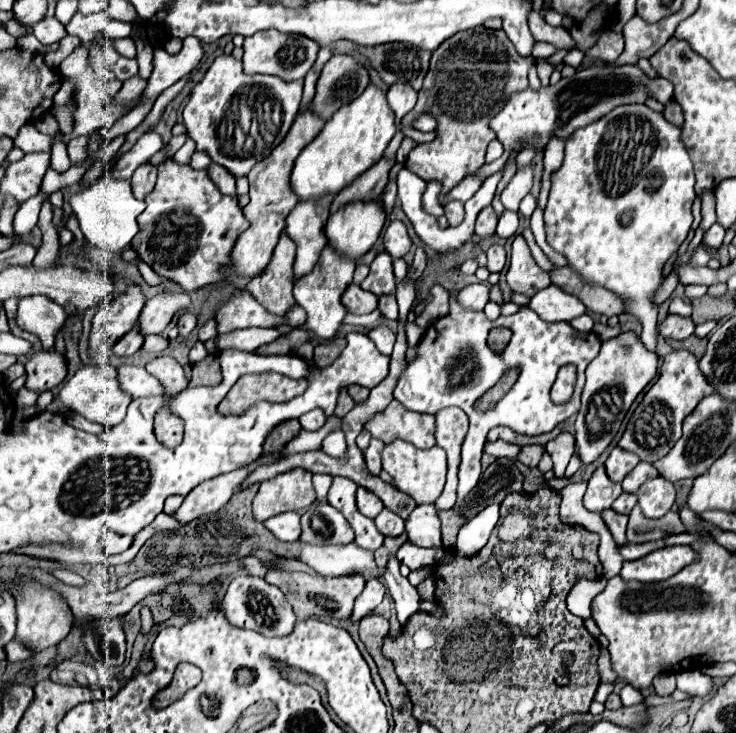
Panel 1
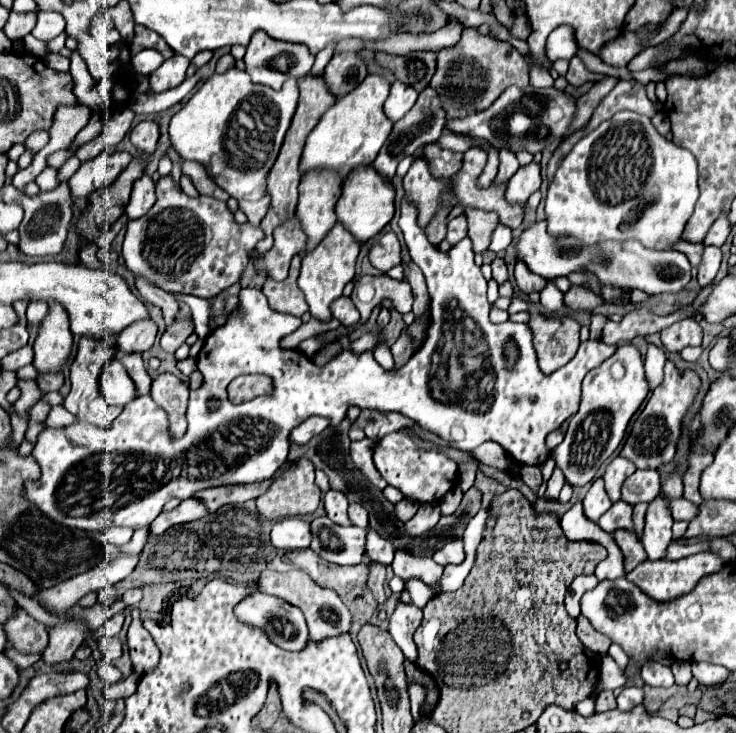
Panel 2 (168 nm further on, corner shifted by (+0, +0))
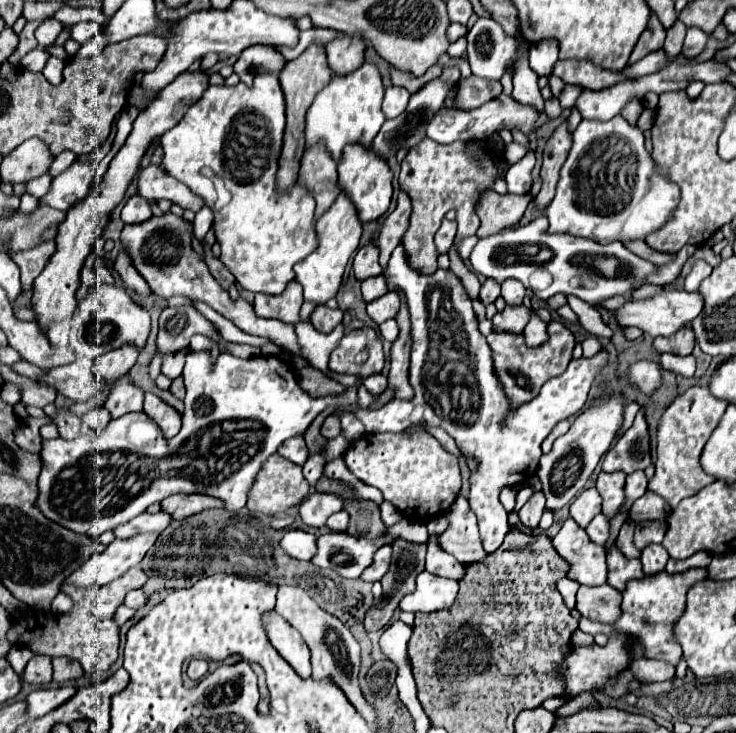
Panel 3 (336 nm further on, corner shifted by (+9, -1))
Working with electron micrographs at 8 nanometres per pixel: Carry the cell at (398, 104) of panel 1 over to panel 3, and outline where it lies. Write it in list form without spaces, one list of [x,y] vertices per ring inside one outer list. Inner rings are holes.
[[[389,86],[385,90],[385,98],[383,98],[383,114],[387,118],[395,118],[399,114],[403,114],[403,110],[407,108],[409,102],[409,92],[401,86]]]

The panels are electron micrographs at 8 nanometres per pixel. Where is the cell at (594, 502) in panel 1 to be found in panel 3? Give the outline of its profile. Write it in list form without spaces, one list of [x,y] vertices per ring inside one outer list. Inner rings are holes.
[[[595,488],[583,490],[571,504],[571,518],[579,526],[587,526],[601,512],[601,496]]]

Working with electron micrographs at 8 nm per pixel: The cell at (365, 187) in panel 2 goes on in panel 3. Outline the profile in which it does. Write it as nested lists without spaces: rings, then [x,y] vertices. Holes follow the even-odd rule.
[[[347,146],[343,152],[343,160],[339,160],[339,186],[353,202],[363,224],[383,216],[391,204],[391,170],[383,158],[377,158],[371,150],[363,150],[363,146]]]

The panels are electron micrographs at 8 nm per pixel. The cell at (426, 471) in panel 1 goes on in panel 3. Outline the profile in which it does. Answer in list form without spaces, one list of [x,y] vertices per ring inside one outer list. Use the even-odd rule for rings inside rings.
[[[427,432],[363,434],[347,448],[345,462],[359,480],[379,488],[385,500],[389,500],[403,516],[417,522],[427,522],[429,518],[447,512],[461,490],[457,458],[443,450]]]

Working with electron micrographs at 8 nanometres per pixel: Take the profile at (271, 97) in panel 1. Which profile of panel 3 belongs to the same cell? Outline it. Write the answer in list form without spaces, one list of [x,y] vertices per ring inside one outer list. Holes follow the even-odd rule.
[[[259,74],[251,88],[247,88],[243,82],[239,82],[237,86],[225,86],[225,84],[209,86],[203,92],[203,96],[185,112],[181,122],[161,136],[165,170],[183,184],[187,184],[213,210],[217,194],[211,188],[209,178],[201,174],[201,168],[209,166],[215,174],[223,178],[225,188],[231,192],[231,202],[215,210],[215,236],[221,246],[219,258],[233,272],[237,282],[251,292],[281,294],[287,282],[295,278],[293,264],[297,264],[317,248],[315,222],[313,222],[315,200],[311,198],[311,194],[299,184],[295,184],[289,192],[283,194],[275,190],[275,172],[283,144],[283,128],[285,128],[285,100],[279,80],[273,74]]]

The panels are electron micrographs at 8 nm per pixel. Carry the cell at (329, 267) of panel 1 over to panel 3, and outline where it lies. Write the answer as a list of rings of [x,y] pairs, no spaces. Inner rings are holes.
[[[341,192],[339,198],[335,200],[335,204],[317,220],[317,240],[319,240],[317,250],[313,250],[307,258],[303,258],[301,262],[297,262],[293,266],[295,280],[303,286],[305,302],[325,304],[327,300],[335,298],[335,294],[339,292],[339,286],[341,286],[343,272],[345,272],[345,266],[349,262],[349,256],[359,246],[359,236],[361,236],[361,222],[357,218],[355,206]]]

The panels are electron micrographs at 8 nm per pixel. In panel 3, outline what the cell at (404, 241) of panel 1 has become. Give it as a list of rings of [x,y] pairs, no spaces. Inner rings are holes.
[[[369,242],[367,246],[359,248],[359,252],[355,254],[353,266],[355,266],[357,280],[365,280],[365,278],[383,274],[383,268],[379,266],[379,248],[375,246],[375,242]]]

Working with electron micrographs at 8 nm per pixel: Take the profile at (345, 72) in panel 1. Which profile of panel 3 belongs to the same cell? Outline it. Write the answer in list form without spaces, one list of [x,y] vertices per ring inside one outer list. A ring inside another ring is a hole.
[[[339,36],[325,46],[327,64],[335,76],[345,76],[363,64],[365,42],[361,36]]]

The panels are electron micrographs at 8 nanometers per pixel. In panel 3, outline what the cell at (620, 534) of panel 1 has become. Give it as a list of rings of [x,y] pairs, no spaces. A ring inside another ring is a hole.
[[[615,544],[607,550],[607,566],[609,566],[609,580],[607,582],[617,590],[623,590],[627,580],[643,576],[639,560],[623,556]]]

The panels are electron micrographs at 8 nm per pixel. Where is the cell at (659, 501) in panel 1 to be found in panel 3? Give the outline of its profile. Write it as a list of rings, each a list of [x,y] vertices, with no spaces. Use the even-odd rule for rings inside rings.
[[[647,544],[641,550],[639,560],[643,564],[643,572],[649,576],[649,574],[655,574],[655,572],[665,568],[665,564],[669,560],[669,554],[667,554],[667,550],[663,550],[661,544]]]

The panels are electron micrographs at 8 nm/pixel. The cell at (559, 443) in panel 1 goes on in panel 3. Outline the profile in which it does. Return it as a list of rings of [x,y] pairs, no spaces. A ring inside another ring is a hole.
[[[539,490],[539,492],[535,492],[535,494],[529,498],[529,502],[519,510],[519,518],[521,518],[521,522],[523,522],[525,526],[535,528],[535,526],[539,524],[541,516],[543,516],[543,510],[545,510],[545,506],[543,506],[543,490]]]

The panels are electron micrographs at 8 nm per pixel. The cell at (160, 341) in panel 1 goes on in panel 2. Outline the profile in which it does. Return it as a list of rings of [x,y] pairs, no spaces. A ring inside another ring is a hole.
[[[176,319],[172,325],[166,327],[162,339],[160,339],[160,345],[164,351],[168,353],[174,353],[190,335],[194,333],[194,323],[192,319]]]

